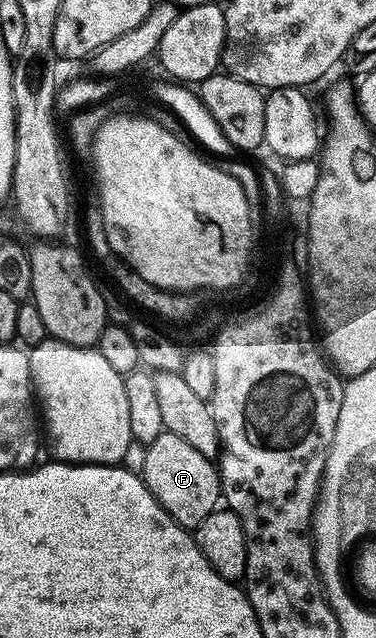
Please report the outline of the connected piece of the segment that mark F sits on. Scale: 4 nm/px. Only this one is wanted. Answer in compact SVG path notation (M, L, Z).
M162 432L150 445L146 446L147 458L140 474L148 491L172 515L172 519L183 529L195 530L223 500L220 469L211 458L200 455L196 447L184 443L180 435Z

